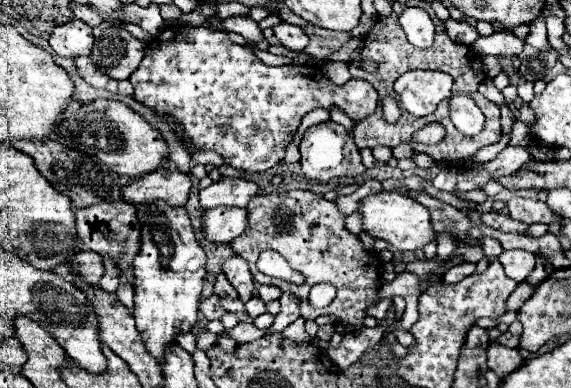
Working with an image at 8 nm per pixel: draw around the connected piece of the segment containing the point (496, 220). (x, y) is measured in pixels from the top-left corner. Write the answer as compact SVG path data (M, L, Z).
M482 212L480 214L482 222L500 230L500 232L514 232L514 234L522 234L528 226L526 224L518 224L516 220L512 220L510 216L504 216L500 212Z

